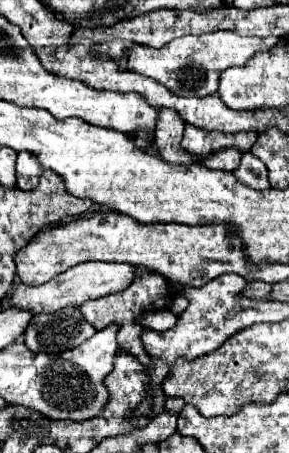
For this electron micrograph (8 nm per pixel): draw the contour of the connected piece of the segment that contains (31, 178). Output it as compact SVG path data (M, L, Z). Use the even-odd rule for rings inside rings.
M28 151L18 153L18 161L16 161L16 187L22 191L32 191L34 185L38 185L38 179L42 175L42 167L38 163L38 159L34 159L34 155L30 155Z

